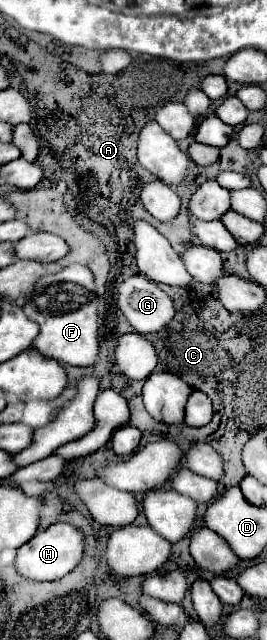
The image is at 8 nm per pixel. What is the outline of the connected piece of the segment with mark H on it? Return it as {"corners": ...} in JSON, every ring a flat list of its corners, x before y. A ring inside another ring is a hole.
{"corners":[[55,523,43,531,39,531,31,541,17,549,17,571,35,581,55,581,71,573,85,553,85,537,83,533,69,523]]}

